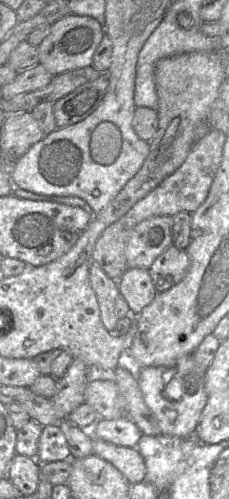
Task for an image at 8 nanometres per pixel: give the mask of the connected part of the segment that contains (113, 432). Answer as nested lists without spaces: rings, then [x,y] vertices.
[[[126,415],[113,420],[99,418],[90,431],[96,438],[125,447],[137,447],[143,435],[135,422]]]

